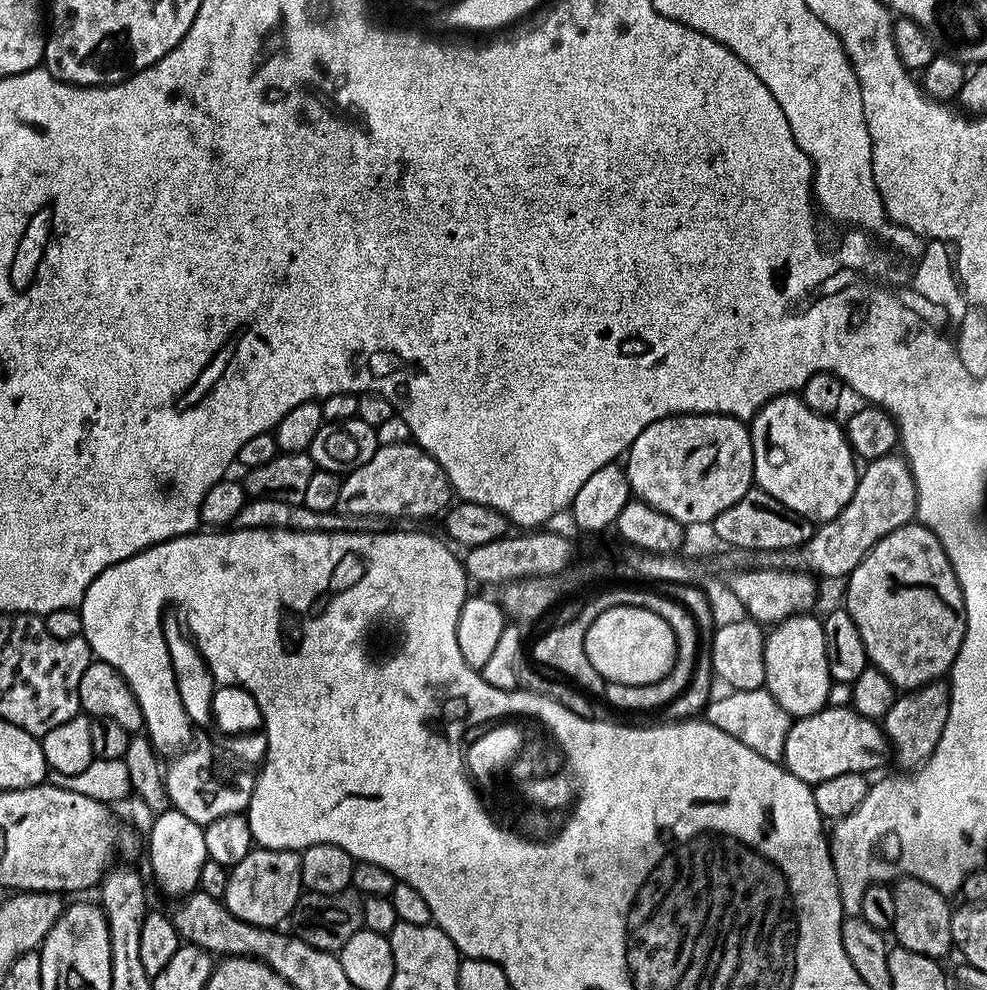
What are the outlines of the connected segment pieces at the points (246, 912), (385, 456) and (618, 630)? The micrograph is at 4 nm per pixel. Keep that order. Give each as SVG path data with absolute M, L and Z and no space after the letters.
M256 846L242 858L242 862L231 865L223 901L230 914L242 918L242 922L276 928L291 917L301 895L300 853Z
M409 442L398 446L379 446L374 458L366 466L347 473L341 479L337 509L350 514L378 514L395 518L409 516L420 520L423 516L439 517L453 503L454 493L442 466L419 444Z
M616 608L616 612L604 612L604 616L592 624L592 632L588 632L588 656L592 656L592 664L596 664L604 676L612 676L612 680L624 680L627 684L644 684L644 680L658 682L658 678L666 678L670 666L674 666L674 630L670 630L666 620L656 620L652 612L640 612L640 608Z

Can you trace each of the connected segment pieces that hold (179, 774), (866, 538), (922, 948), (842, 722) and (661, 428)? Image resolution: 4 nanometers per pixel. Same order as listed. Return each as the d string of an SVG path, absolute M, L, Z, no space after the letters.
M189 746L167 761L163 769L164 788L167 792L168 803L176 808L190 822L200 825L214 822L216 818L226 818L226 814L238 814L247 809L247 804L254 800L254 780L248 776L240 776L233 784L223 784L212 773L212 752L208 748Z
M900 454L883 456L877 460L869 460L863 465L848 505L834 519L823 521L813 531L803 551L787 548L781 552L758 552L755 553L754 564L757 568L796 570L805 560L808 563L807 571L817 577L829 576L832 580L838 579L839 576L840 579L847 578L864 561L866 554L870 554L870 550L878 546L882 538L886 538L886 534L915 520L916 483L908 461Z
M913 876L895 881L891 889L894 894L894 926L891 935L896 936L895 943L906 950L914 950L914 954L926 954L935 960L944 958L948 951L951 953L954 945L950 922L954 908L948 905L949 897Z
M825 706L820 712L793 719L786 734L783 765L802 778L804 784L826 782L838 774L863 772L872 774L890 760L890 745L883 727L875 720L862 718L851 706L836 708Z
M686 414L685 416L667 416L658 422L650 422L650 426L646 426L646 430L642 430L642 434L638 434L638 438L634 438L634 442L626 453L626 471L628 473L628 481L632 487L632 495L637 500L643 500L649 504L654 510L658 510L662 514L666 514L670 518L674 518L677 522L685 526L691 524L711 525L712 521L718 518L718 514L722 514L722 510L730 510L730 506L734 506L734 502L738 502L738 498L742 498L753 488L754 481L754 446L752 445L752 434L749 425L743 420L736 420L732 416L723 416L722 414Z

